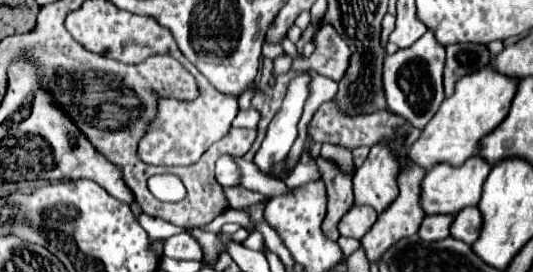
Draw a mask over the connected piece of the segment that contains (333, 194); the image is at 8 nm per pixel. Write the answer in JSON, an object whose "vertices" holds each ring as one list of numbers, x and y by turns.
{"vertices":[[321,155,315,157,315,163,323,175,323,181,327,185,327,197,329,197,323,231,329,239,337,241,339,239,337,223,345,215,345,211,353,205,353,183,351,183,353,171,345,173,335,161,325,159]]}

